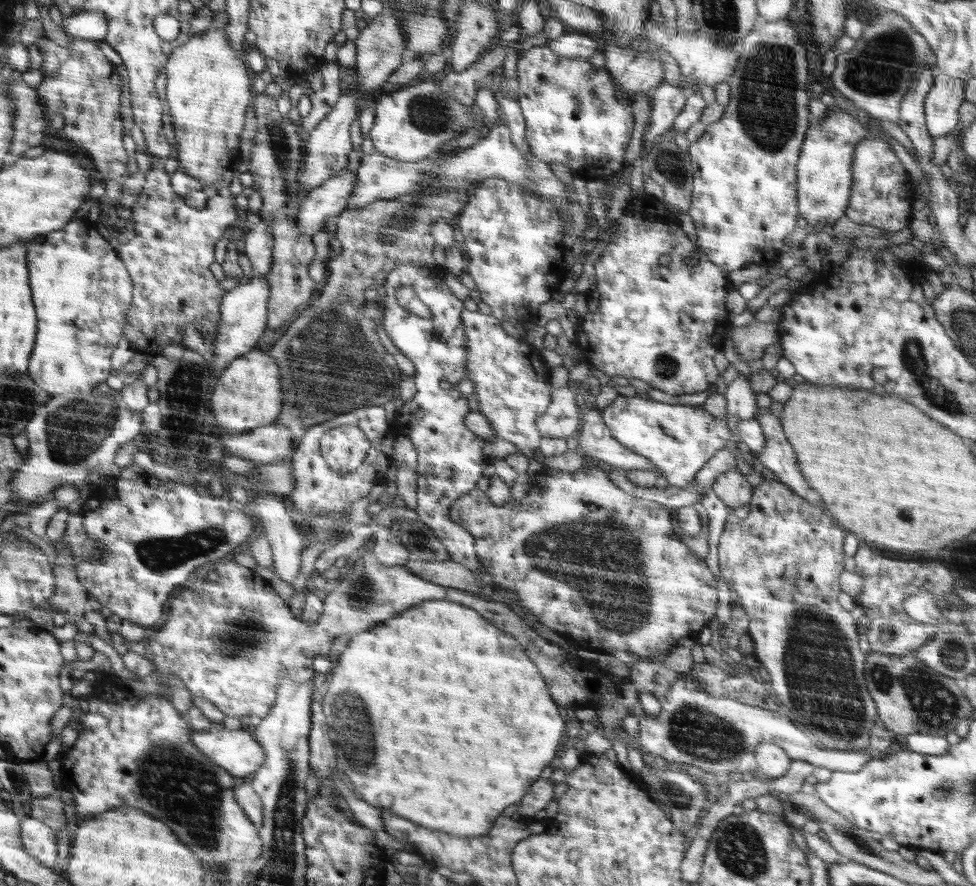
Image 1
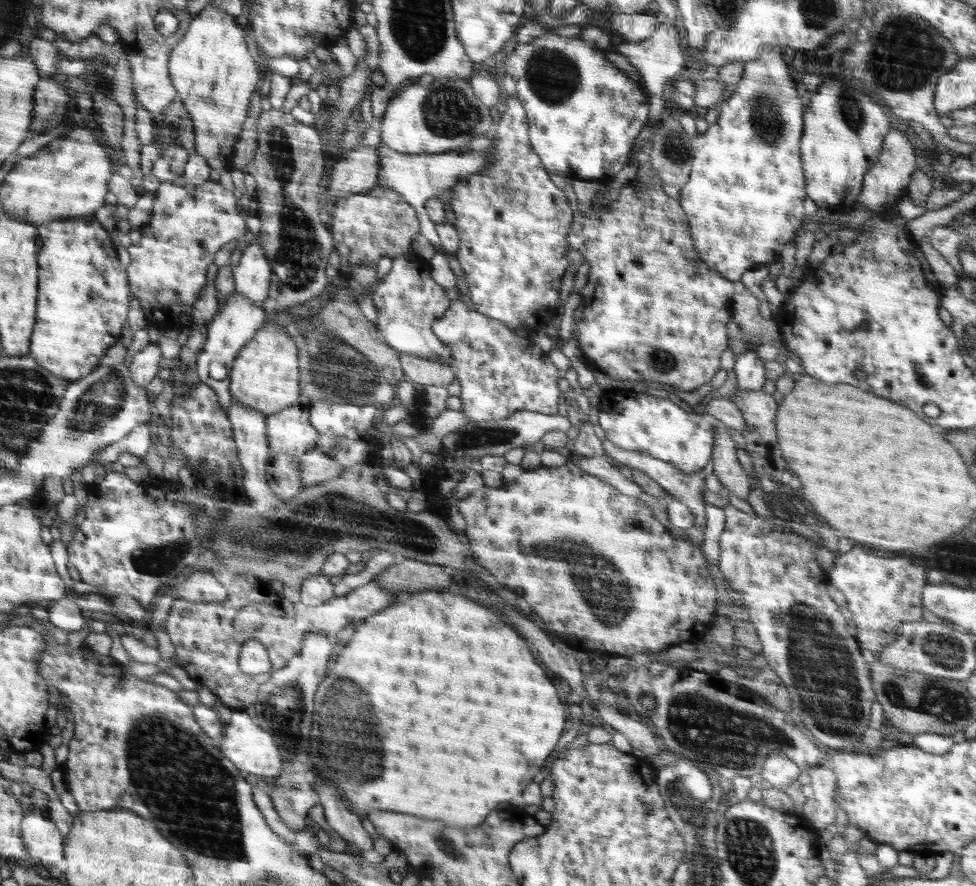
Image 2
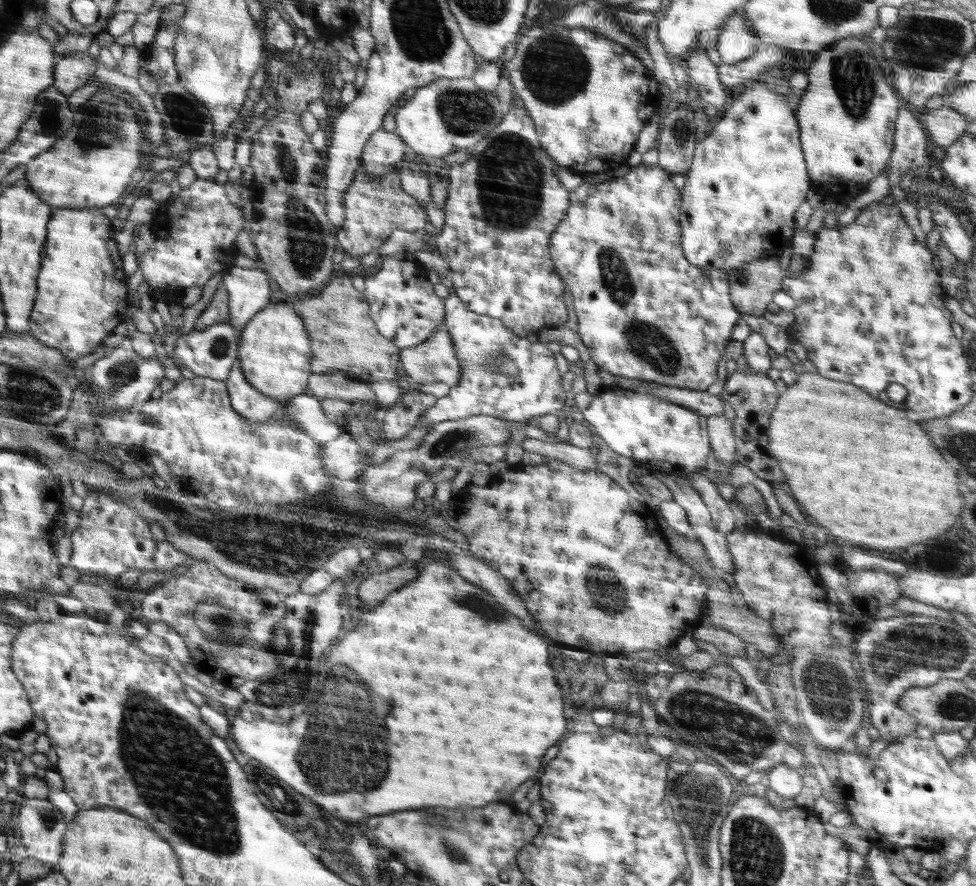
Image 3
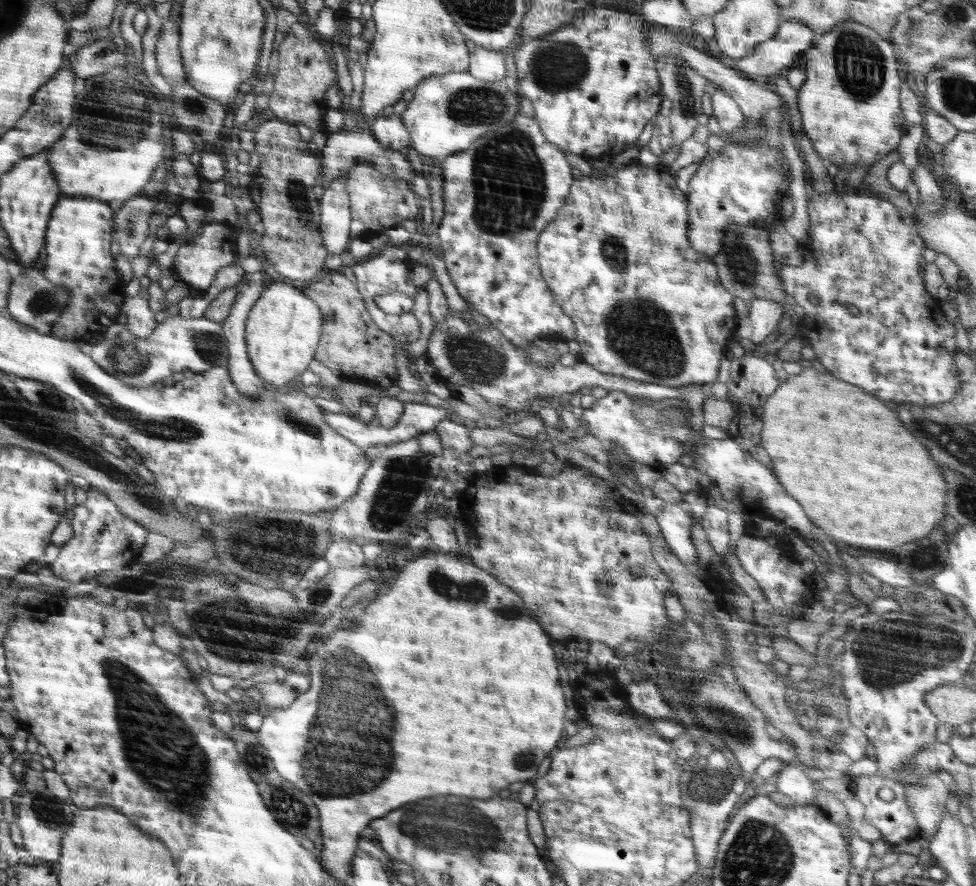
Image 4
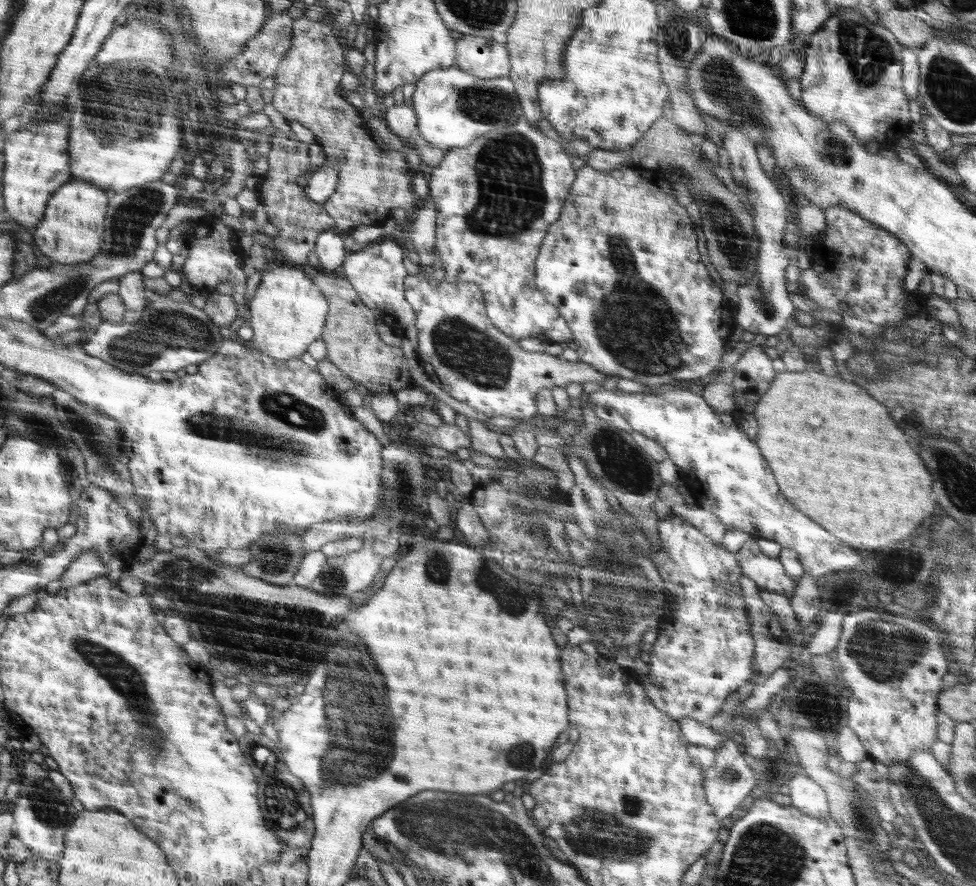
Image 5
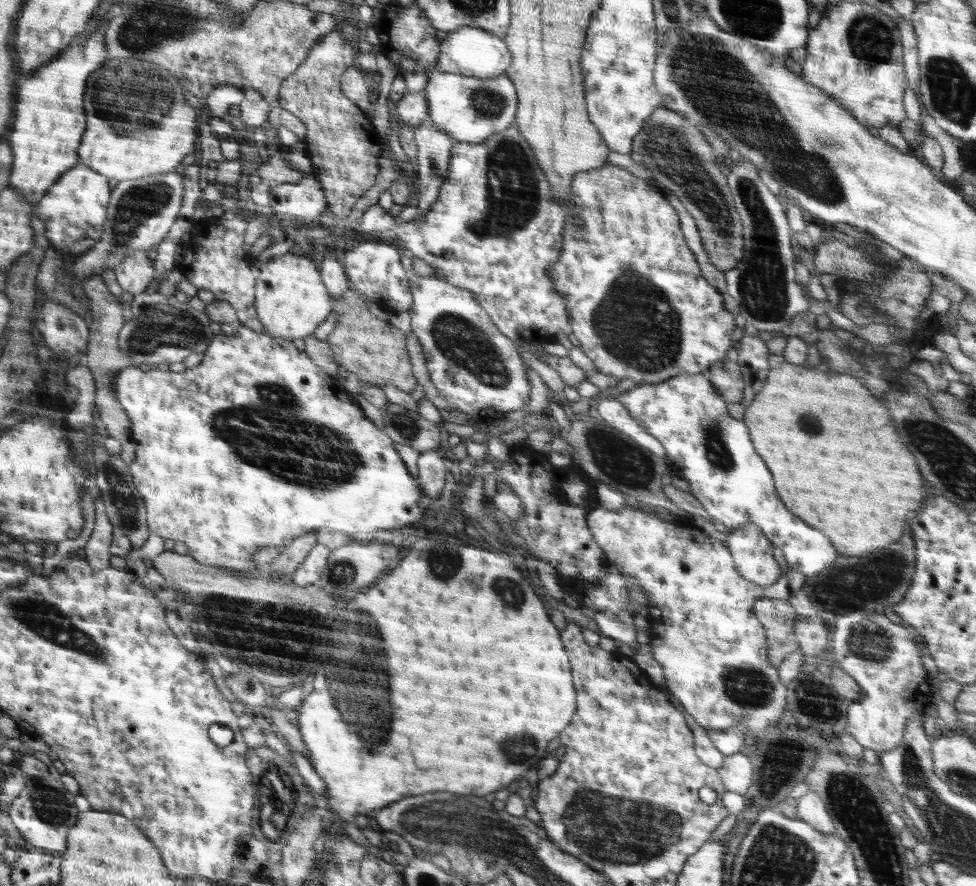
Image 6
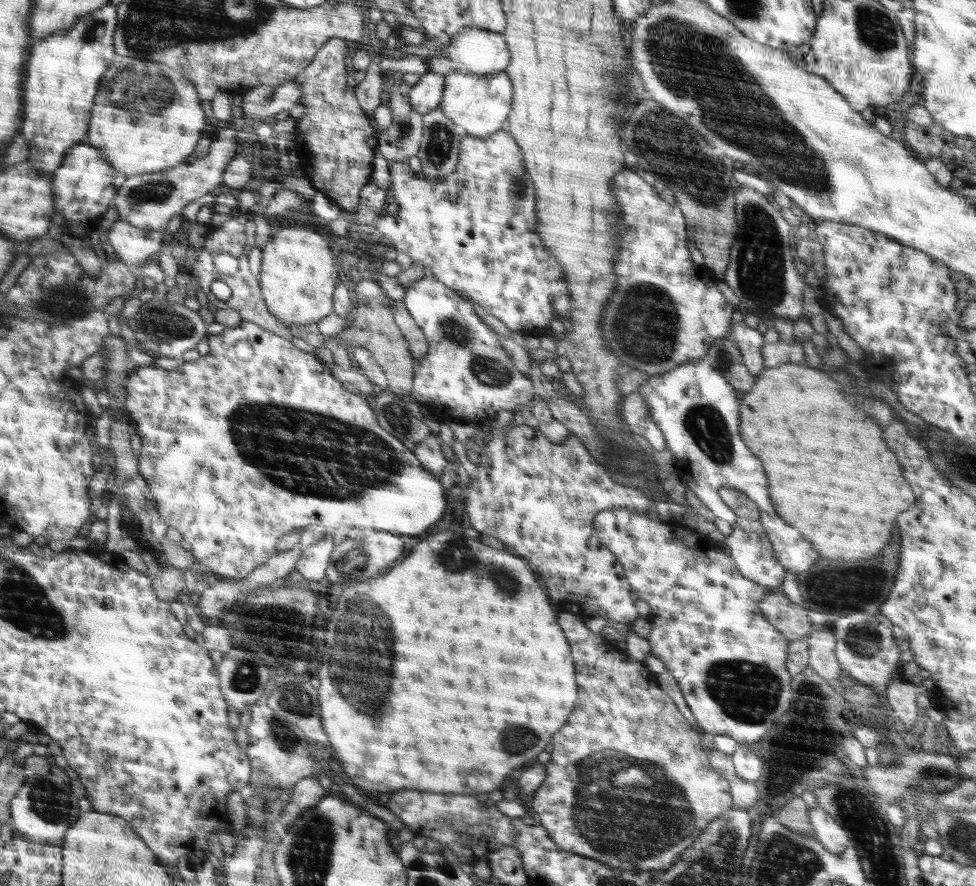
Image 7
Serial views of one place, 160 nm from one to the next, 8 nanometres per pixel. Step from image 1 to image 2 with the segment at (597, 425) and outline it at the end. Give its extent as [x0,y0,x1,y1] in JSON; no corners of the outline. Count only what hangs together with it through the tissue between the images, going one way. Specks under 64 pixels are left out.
[601,439,712,528]

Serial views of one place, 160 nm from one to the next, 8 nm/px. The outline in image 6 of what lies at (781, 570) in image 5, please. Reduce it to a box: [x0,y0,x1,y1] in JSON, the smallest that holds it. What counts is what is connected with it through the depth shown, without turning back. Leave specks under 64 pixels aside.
[725,522,781,586]

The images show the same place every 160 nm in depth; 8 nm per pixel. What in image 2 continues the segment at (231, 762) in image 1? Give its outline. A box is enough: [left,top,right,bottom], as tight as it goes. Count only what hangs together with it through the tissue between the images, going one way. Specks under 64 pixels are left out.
[218,712,284,778]

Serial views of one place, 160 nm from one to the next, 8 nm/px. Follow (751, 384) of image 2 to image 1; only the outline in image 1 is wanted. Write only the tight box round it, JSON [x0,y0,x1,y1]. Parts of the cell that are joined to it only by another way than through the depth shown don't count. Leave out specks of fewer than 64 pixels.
[598,375,757,488]

